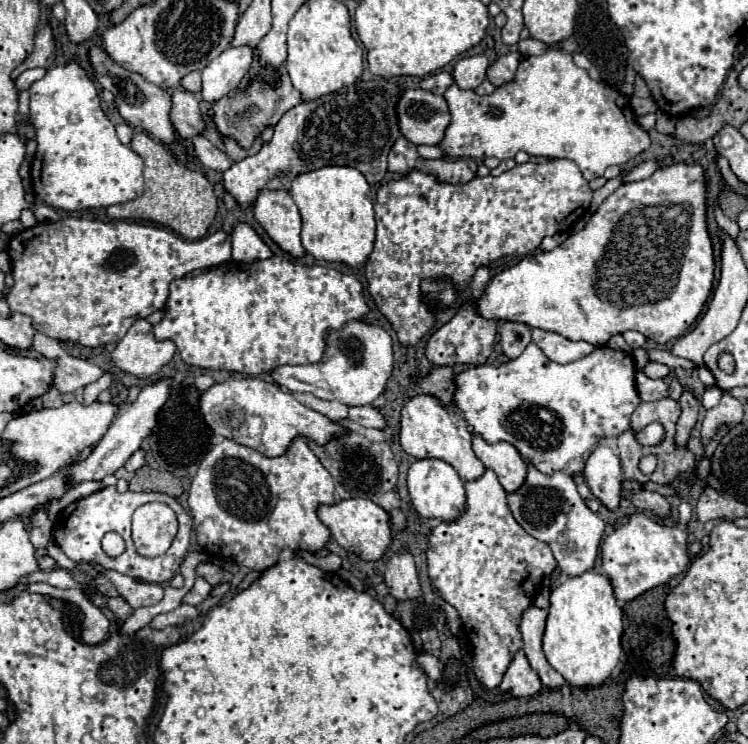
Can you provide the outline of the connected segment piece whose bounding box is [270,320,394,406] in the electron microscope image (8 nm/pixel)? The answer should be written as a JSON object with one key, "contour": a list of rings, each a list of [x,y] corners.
{"contour":[[[352,320],[340,330],[326,334],[326,352],[320,362],[306,366],[278,366],[270,374],[274,384],[290,392],[312,394],[320,400],[338,400],[348,406],[366,406],[384,392],[392,366],[394,356],[390,334],[376,324]]]}

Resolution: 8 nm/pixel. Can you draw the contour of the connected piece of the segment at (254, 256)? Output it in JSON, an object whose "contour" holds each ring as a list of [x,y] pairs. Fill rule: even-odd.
{"contour":[[[236,224],[232,230],[232,260],[234,262],[254,262],[270,258],[270,248],[262,242],[262,238],[248,226]]]}

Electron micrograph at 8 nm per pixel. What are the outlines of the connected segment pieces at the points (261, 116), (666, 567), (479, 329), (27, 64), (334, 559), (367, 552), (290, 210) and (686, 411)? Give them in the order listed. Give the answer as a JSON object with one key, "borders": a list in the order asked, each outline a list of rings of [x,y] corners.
{"borders":[[[[282,72],[282,76],[274,84],[252,82],[246,90],[232,90],[228,96],[220,98],[212,106],[210,116],[214,118],[214,124],[220,134],[236,138],[242,148],[250,148],[254,138],[264,130],[266,124],[274,126],[284,116],[284,112],[288,112],[290,108],[294,108],[300,102],[302,102],[300,92],[292,86],[288,74]]],[[[680,502],[678,520],[672,524],[658,522],[644,512],[636,512],[630,516],[628,524],[616,528],[602,544],[602,568],[612,578],[614,594],[618,600],[628,602],[642,592],[656,588],[660,584],[670,582],[674,576],[682,574],[690,558],[686,554],[686,534],[688,522],[692,518],[692,506],[688,502]]],[[[478,268],[476,274],[474,274],[474,280],[470,284],[470,302],[466,302],[458,312],[456,316],[444,324],[442,328],[438,328],[430,340],[428,340],[428,346],[426,346],[426,358],[434,364],[434,366],[458,366],[458,364],[466,364],[466,366],[478,366],[478,364],[484,364],[492,352],[492,344],[494,344],[494,338],[496,338],[496,328],[498,328],[498,322],[496,320],[486,320],[478,314],[476,310],[476,300],[480,298],[480,294],[484,292],[484,288],[488,286],[490,282],[490,274],[488,274],[488,268]]],[[[44,24],[34,38],[34,52],[12,72],[12,78],[18,78],[24,70],[42,66],[42,68],[50,68],[54,62],[54,36],[52,36],[52,28],[48,24]]],[[[296,552],[300,558],[304,558],[308,564],[312,564],[312,566],[316,566],[316,568],[320,568],[320,570],[328,570],[328,572],[336,572],[338,568],[340,568],[340,564],[342,564],[342,558],[340,556],[336,556],[336,554],[328,554],[328,556],[324,556],[324,558],[318,558],[318,556],[314,556],[314,554],[310,554],[310,552]]],[[[352,498],[352,500],[342,500],[334,506],[320,506],[318,518],[322,524],[328,526],[332,532],[332,538],[348,552],[354,552],[366,562],[380,560],[388,546],[392,544],[392,528],[390,528],[390,514],[374,504],[368,498]]],[[[262,190],[256,204],[254,216],[268,236],[290,256],[302,258],[304,248],[300,244],[300,212],[286,190]]],[[[686,390],[682,394],[679,404],[682,406],[682,416],[680,416],[678,426],[676,426],[676,446],[686,448],[688,440],[690,440],[690,432],[698,420],[698,400],[694,398],[692,390]]]]}

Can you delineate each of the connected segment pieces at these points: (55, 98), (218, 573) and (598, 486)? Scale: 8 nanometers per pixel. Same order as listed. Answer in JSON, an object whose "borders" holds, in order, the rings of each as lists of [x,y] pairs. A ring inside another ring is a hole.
{"borders":[[[[72,60],[64,66],[50,68],[42,80],[36,80],[30,86],[30,122],[36,128],[38,142],[38,150],[32,162],[32,190],[38,202],[72,214],[130,202],[144,192],[142,158],[130,146],[124,146],[118,140],[114,124],[108,120],[100,106],[94,80],[82,66],[78,66],[78,62]]],[[[200,564],[200,566],[196,568],[196,574],[202,576],[202,578],[206,578],[212,586],[218,586],[218,584],[222,582],[222,576],[224,576],[222,568],[216,566],[216,564]]],[[[596,446],[584,462],[584,476],[594,498],[610,512],[616,512],[622,500],[622,468],[618,456],[606,446]]]]}

